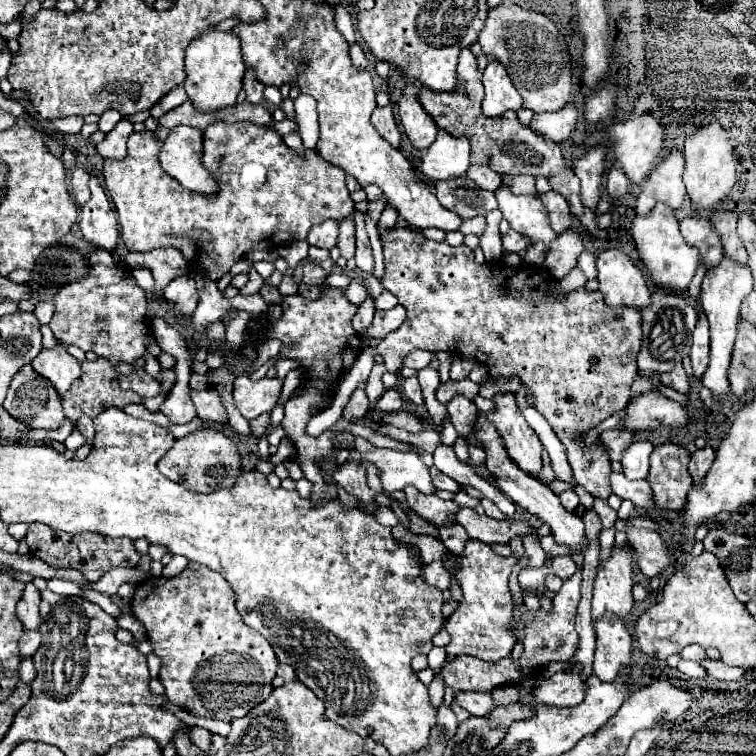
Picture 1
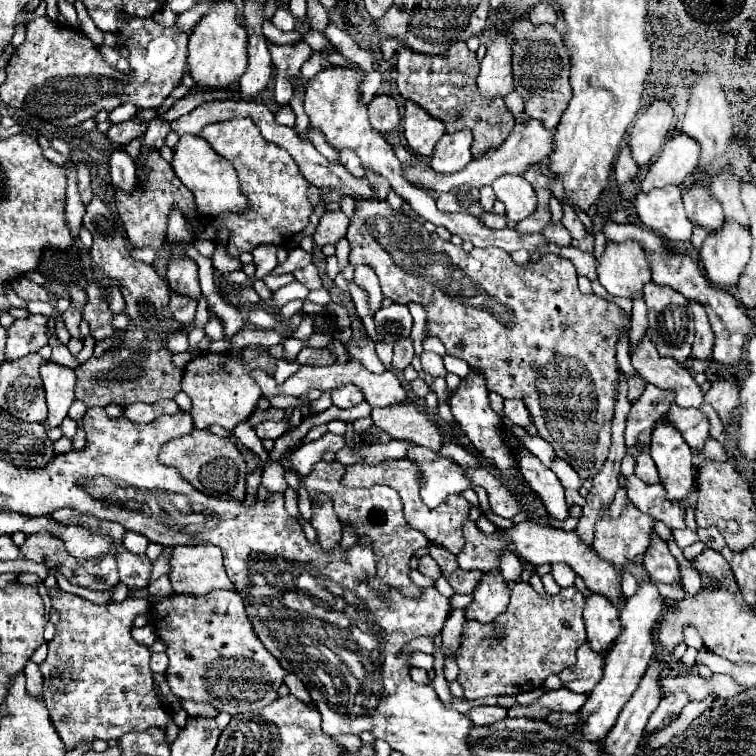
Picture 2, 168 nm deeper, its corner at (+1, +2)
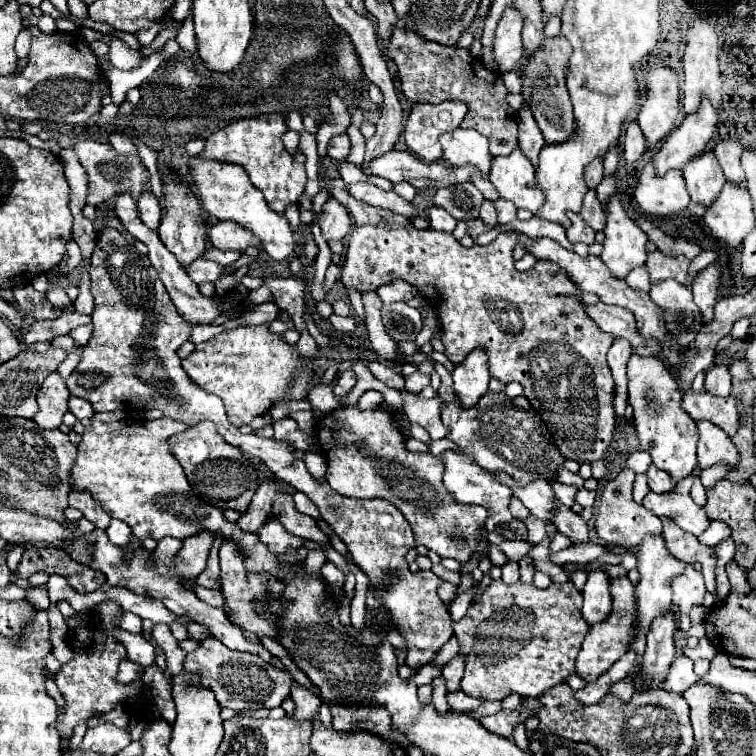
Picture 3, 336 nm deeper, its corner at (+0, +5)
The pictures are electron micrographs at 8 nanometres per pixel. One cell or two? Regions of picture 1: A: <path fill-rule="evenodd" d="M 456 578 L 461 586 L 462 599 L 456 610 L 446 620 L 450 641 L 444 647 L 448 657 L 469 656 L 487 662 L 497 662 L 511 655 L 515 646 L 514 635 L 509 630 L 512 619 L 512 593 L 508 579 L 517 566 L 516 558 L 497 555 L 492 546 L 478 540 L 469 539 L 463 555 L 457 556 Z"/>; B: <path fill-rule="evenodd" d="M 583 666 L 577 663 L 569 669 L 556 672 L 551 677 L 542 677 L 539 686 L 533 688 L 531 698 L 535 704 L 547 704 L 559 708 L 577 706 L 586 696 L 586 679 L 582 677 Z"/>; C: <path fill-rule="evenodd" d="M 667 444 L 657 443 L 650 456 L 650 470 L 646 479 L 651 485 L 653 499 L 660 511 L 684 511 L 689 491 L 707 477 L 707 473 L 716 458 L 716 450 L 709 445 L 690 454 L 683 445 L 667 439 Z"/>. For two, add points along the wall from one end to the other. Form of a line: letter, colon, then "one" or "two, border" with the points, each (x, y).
A: one
B: one
C: two, border (692, 455), (688, 461), (688, 471), (695, 483)

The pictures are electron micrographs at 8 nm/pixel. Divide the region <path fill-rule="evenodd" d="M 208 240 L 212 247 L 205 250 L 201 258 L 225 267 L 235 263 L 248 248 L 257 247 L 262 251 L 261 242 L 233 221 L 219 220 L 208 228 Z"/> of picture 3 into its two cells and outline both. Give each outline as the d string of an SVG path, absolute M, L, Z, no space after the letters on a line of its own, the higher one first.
M219 220L216 225L208 228L208 240L212 247L220 251L245 252L246 249L252 247L257 247L262 251L261 242L250 231L243 229L233 221Z
M214 247L211 249L205 250L204 253L201 254L201 258L206 261L213 261L214 263L219 263L227 267L227 265L232 265L237 261L242 255L242 252L235 250L228 251L220 251Z

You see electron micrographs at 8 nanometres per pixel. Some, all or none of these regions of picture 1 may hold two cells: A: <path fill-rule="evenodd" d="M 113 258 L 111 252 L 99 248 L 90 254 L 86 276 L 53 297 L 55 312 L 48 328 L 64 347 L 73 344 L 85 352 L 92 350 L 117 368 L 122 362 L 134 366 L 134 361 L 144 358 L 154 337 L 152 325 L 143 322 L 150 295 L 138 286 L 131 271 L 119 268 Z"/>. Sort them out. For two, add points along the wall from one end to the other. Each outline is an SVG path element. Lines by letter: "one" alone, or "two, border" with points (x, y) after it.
A: one

